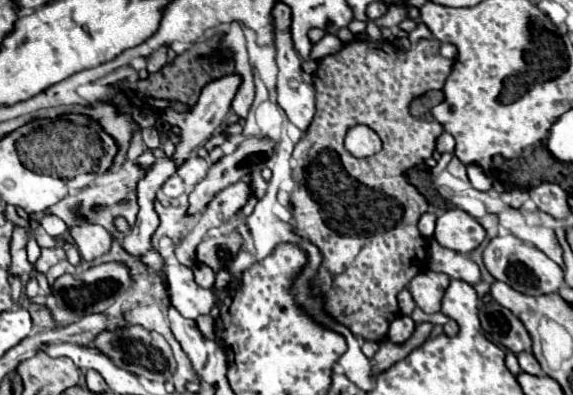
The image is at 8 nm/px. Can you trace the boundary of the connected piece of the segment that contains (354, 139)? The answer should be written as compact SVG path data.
M354 126L354 128L350 128L350 132L348 132L346 148L348 148L348 152L350 152L352 156L356 156L356 158L366 158L366 156L372 156L372 154L380 152L382 142L380 142L378 134L372 132L368 126Z

